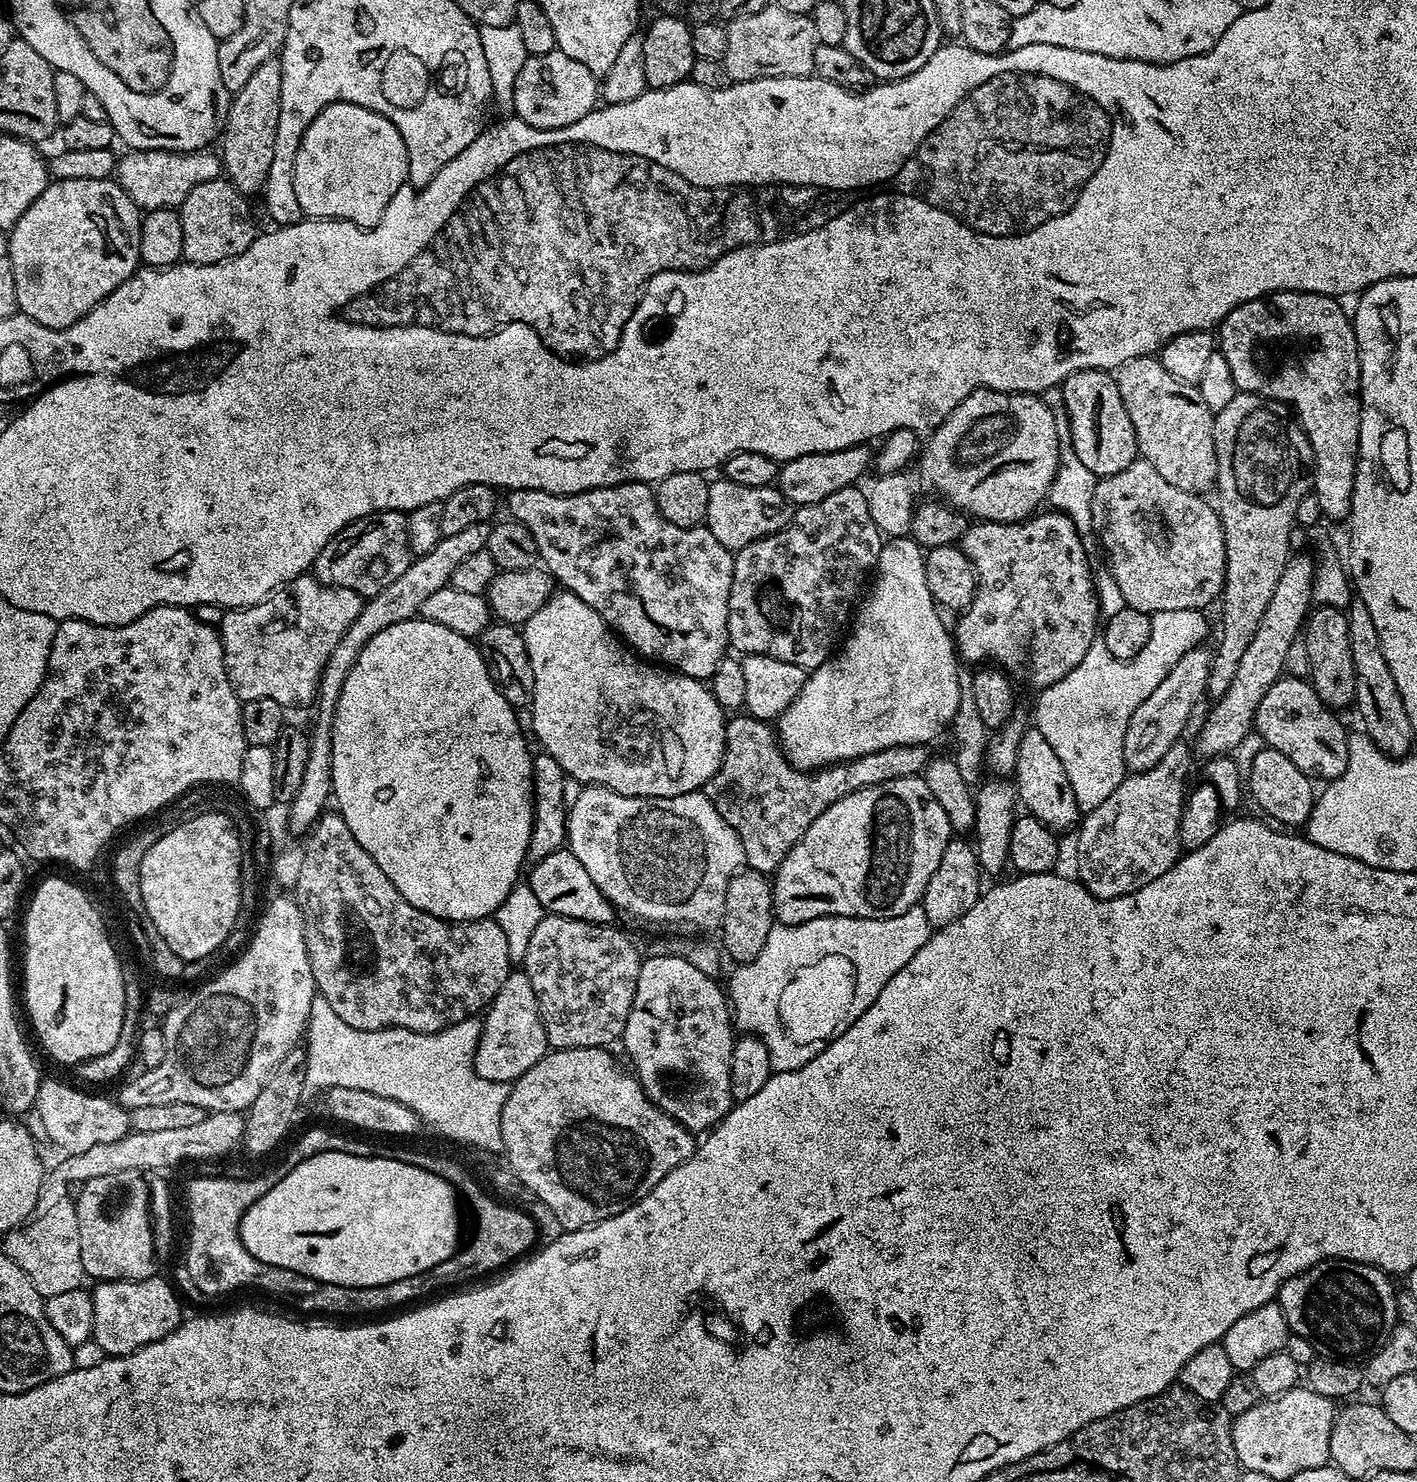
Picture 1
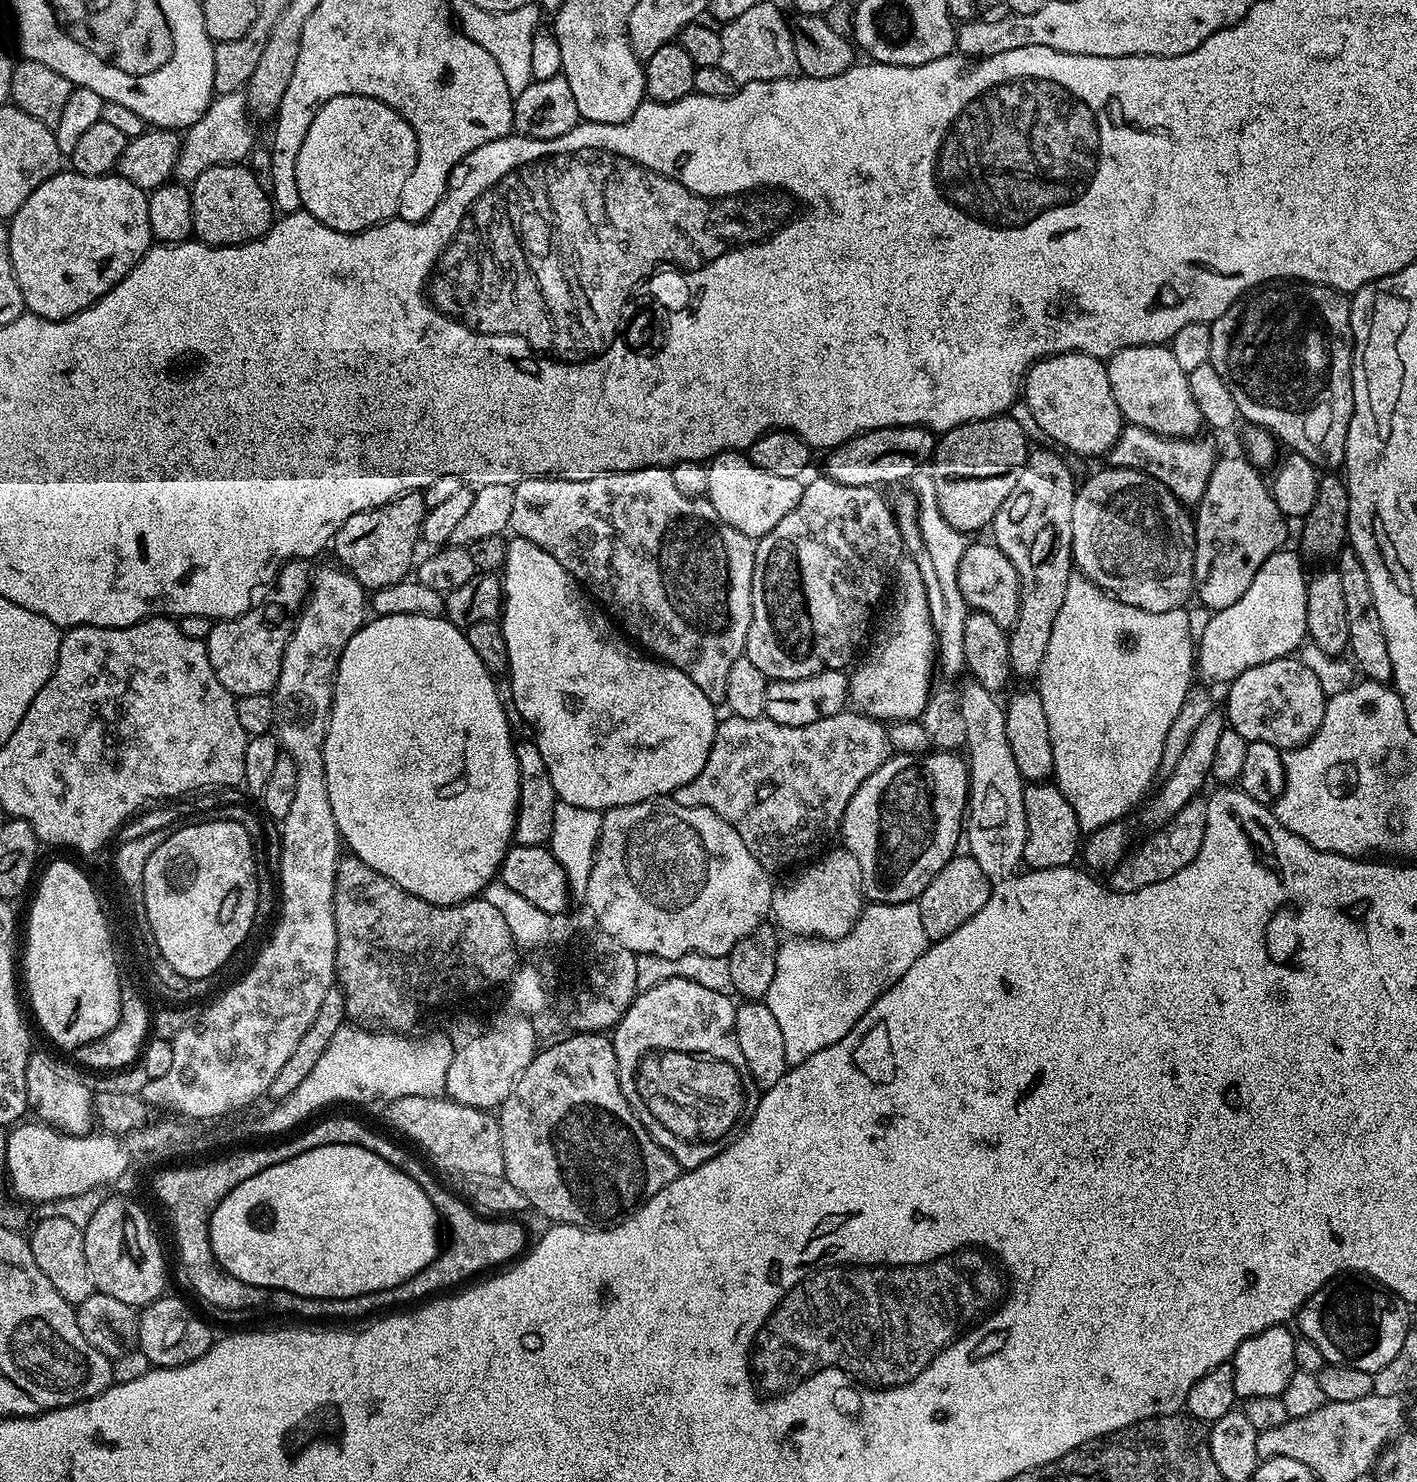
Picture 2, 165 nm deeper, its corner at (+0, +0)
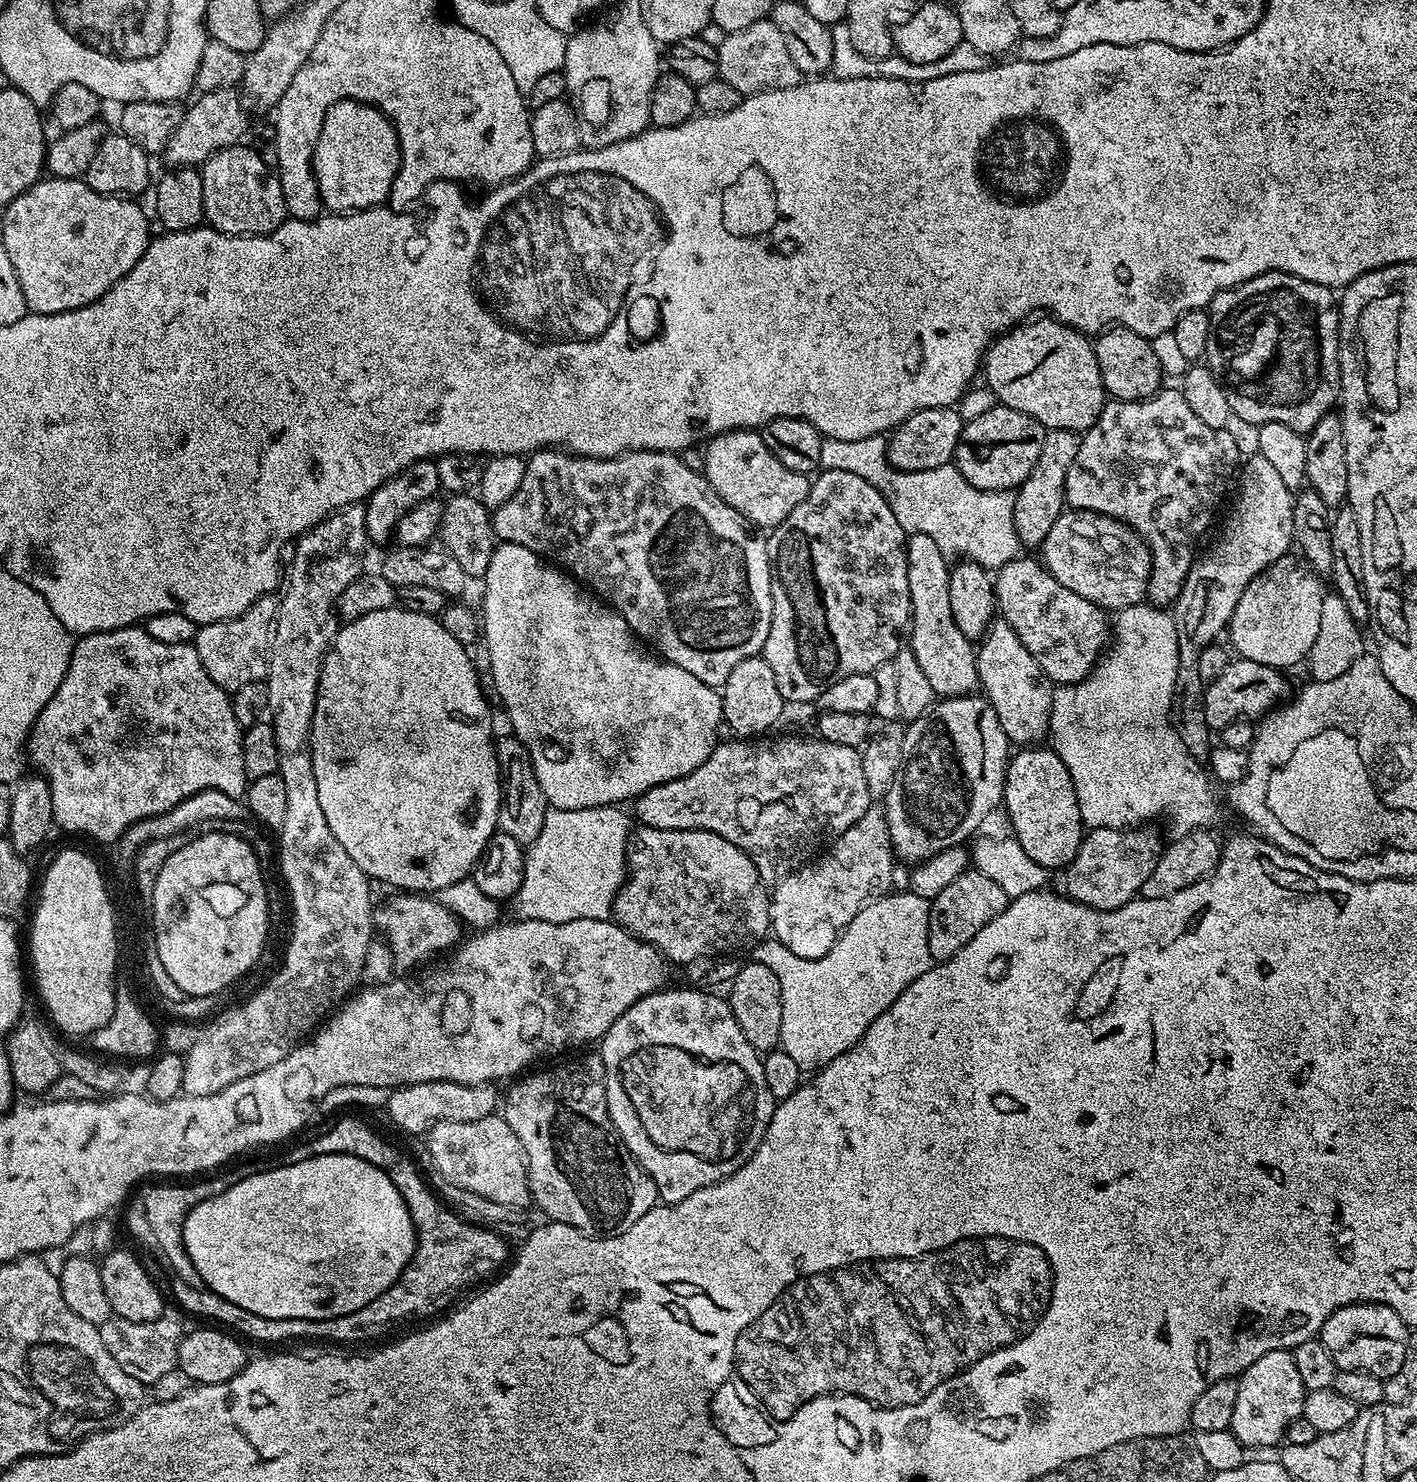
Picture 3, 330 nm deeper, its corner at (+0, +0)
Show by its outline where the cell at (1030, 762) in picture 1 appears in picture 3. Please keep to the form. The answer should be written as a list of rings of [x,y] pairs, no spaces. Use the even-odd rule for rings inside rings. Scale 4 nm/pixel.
[[[1003,618],[997,619],[989,628],[987,636],[979,641],[976,652],[977,674],[979,685],[986,698],[991,701],[992,708],[998,714],[998,722],[1006,734],[1006,738],[1016,746],[1036,746],[1040,740],[1049,735],[1048,723],[1052,717],[1052,694],[1054,685],[1046,673],[1034,662],[1034,654],[1022,646],[1022,642],[1014,634],[1014,630]]]

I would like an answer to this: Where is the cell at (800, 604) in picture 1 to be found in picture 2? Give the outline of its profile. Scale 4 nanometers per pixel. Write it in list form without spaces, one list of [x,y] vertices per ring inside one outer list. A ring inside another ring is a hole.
[[[823,474],[817,476],[817,480],[811,481],[809,479],[805,483],[804,493],[798,506],[794,506],[794,510],[790,510],[790,514],[786,514],[786,518],[782,518],[782,522],[778,522],[778,526],[774,526],[774,530],[770,530],[770,534],[761,536],[759,540],[755,541],[752,621],[750,622],[750,630],[746,634],[744,655],[750,658],[750,662],[754,662],[754,666],[758,666],[758,670],[762,670],[762,674],[768,677],[769,681],[797,680],[798,678],[810,678],[814,674],[822,674],[826,670],[847,669],[849,667],[847,664],[851,665],[857,659],[855,656],[856,651],[860,648],[860,643],[863,640],[865,643],[869,639],[870,629],[874,624],[872,611],[879,606],[883,596],[885,599],[886,589],[894,576],[894,569],[900,563],[904,552],[893,507],[890,504],[888,506],[884,501],[884,496],[880,493],[883,491],[879,487],[842,486],[842,482],[834,482]]]

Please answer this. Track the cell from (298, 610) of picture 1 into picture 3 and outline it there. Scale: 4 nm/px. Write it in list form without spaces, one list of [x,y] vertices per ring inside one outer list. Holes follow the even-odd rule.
[[[256,611],[243,612],[232,620],[201,624],[196,629],[194,643],[198,658],[202,658],[202,666],[206,666],[206,674],[210,674],[216,685],[229,694],[247,684],[261,683],[268,674],[268,654],[276,626],[276,612]]]

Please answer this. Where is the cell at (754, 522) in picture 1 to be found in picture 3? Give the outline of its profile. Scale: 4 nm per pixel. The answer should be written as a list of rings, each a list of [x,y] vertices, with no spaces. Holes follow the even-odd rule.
[[[736,428],[733,432],[724,432],[707,441],[703,449],[705,454],[704,477],[714,486],[714,490],[738,514],[742,514],[749,525],[757,529],[771,530],[785,520],[806,498],[809,477],[793,468],[782,466],[778,458],[766,446],[763,435],[751,428]]]

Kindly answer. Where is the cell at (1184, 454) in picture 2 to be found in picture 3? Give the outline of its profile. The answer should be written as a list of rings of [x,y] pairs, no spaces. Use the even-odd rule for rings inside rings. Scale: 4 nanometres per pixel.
[[[1165,387],[1157,392],[1149,400],[1109,399],[1105,403],[1102,414],[1094,422],[1094,426],[1081,435],[1078,454],[1066,474],[1066,486],[1064,487],[1064,499],[1069,509],[1081,512],[1096,512],[1100,516],[1112,516],[1116,520],[1127,524],[1148,545],[1148,551],[1152,553],[1152,573],[1148,579],[1147,599],[1156,606],[1172,606],[1177,603],[1180,592],[1183,590],[1184,583],[1187,580],[1188,571],[1191,570],[1192,563],[1198,556],[1196,543],[1207,534],[1208,527],[1215,522],[1216,511],[1219,510],[1220,503],[1223,502],[1224,495],[1228,492],[1228,483],[1231,482],[1232,475],[1234,475],[1233,480],[1237,475],[1238,462],[1236,466],[1236,459],[1240,456],[1240,448],[1236,445],[1236,440],[1231,436],[1231,431],[1228,428],[1206,426],[1206,422],[1202,422],[1202,418],[1198,418],[1198,414],[1194,414],[1194,410],[1190,410],[1190,406],[1186,406],[1186,398],[1183,391],[1176,389],[1175,392],[1174,389],[1167,388]]]

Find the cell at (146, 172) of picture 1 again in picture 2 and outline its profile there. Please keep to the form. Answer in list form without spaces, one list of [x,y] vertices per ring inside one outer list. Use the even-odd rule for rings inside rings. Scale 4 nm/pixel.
[[[243,91],[217,95],[206,114],[202,114],[202,118],[198,118],[198,122],[191,124],[183,133],[180,153],[176,159],[175,179],[191,182],[198,178],[198,174],[206,174],[210,166],[247,161],[247,156],[252,152],[251,123],[248,98]]]

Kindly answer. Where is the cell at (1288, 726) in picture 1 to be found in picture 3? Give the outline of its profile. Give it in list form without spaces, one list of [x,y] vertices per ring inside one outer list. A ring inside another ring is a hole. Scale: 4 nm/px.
[[[1239,658],[1229,659],[1226,670],[1218,674],[1205,687],[1204,712],[1208,727],[1219,730],[1230,726],[1232,720],[1263,718],[1277,706],[1289,699],[1288,680],[1283,671],[1271,668],[1262,662],[1250,662]]]

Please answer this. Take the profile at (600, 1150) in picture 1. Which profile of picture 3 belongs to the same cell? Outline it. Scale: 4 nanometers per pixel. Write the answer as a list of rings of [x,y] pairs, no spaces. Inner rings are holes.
[[[592,1054],[569,1064],[560,1064],[557,1068],[548,1068],[545,1072],[535,1072],[528,1074],[533,1076],[517,1079],[508,1097],[502,1100],[504,1121],[514,1134],[518,1134],[518,1142],[522,1142],[522,1150],[528,1160],[528,1185],[532,1187],[535,1207],[540,1207],[549,1221],[569,1224],[593,1236],[617,1236],[630,1230],[642,1214],[656,1207],[658,1193],[656,1184],[640,1165],[637,1153],[628,1149],[627,1142],[620,1137],[608,1113],[610,1092],[606,1085],[604,1059]]]

